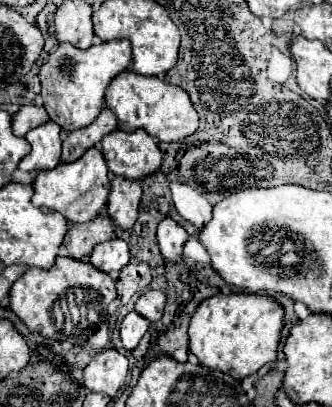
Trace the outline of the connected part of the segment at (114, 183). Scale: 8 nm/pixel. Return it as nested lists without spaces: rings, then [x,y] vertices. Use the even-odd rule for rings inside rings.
[[[111,177],[111,193],[107,199],[107,215],[121,227],[131,229],[137,219],[137,209],[141,201],[141,183],[133,183],[133,179],[117,179]]]

